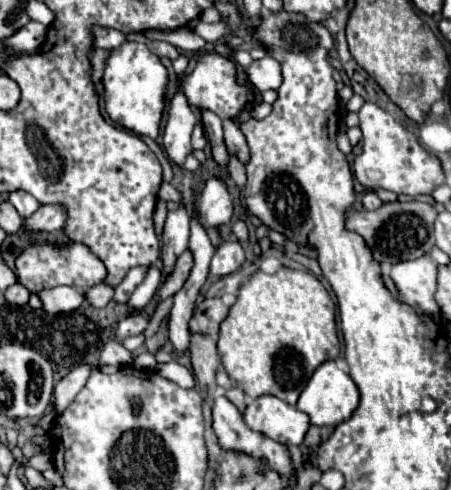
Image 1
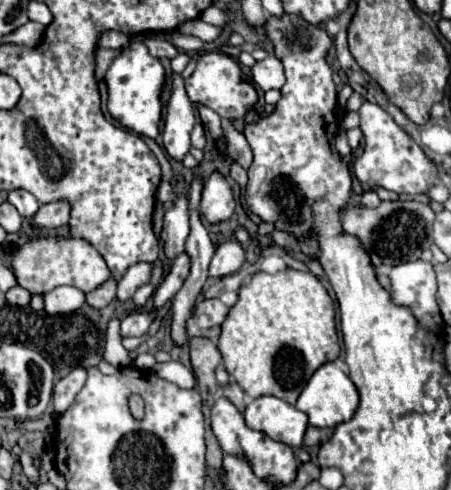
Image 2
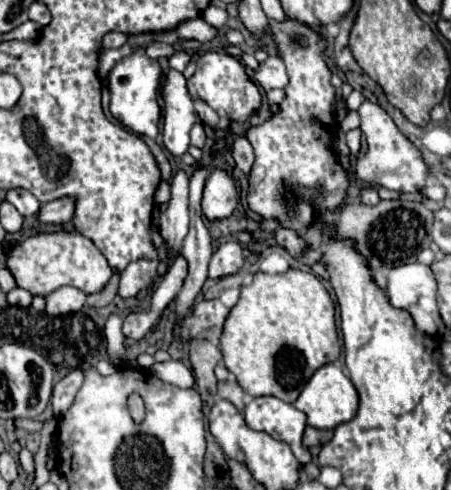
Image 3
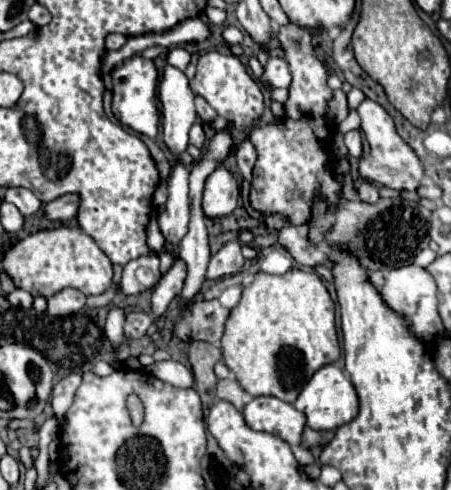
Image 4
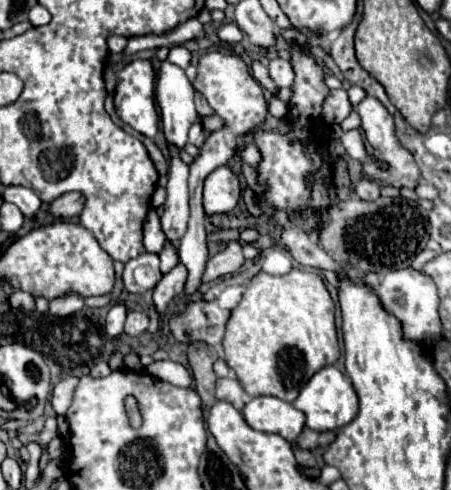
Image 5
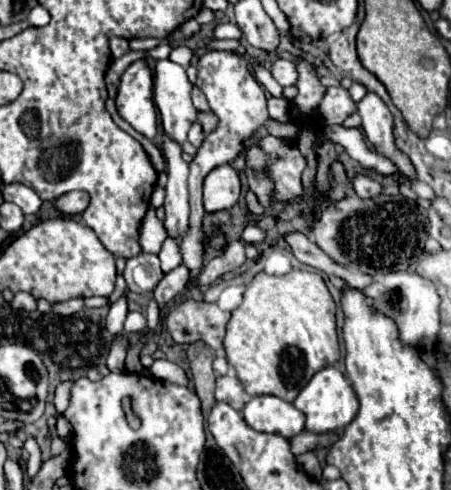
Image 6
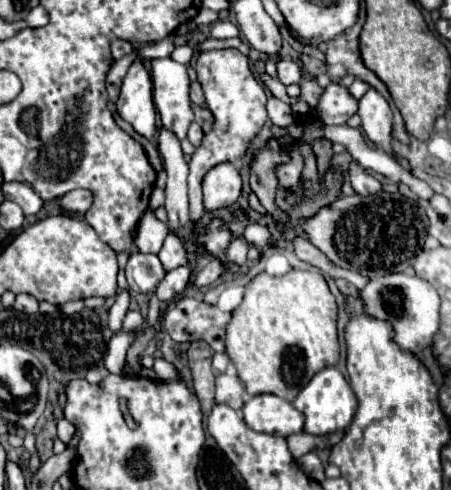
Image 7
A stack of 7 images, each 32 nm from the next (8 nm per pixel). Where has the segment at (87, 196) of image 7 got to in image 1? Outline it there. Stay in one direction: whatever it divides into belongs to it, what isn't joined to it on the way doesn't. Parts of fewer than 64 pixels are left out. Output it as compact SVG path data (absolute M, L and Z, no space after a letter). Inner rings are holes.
M40 206L32 216L24 220L26 230L54 232L66 224L66 212L62 206Z

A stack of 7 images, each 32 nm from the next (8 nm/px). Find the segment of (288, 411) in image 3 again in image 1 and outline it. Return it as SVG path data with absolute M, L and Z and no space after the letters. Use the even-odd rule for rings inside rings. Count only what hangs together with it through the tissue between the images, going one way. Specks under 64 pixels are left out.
M260 396L246 406L244 422L248 428L280 442L300 446L308 428L308 414L286 404L276 396Z

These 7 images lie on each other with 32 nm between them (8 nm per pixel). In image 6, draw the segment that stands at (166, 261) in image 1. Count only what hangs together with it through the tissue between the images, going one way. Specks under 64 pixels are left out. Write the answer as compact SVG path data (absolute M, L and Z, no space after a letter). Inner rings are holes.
M164 136L164 158L166 158L166 172L168 172L168 184L166 184L166 202L164 202L164 228L168 236L180 240L189 224L189 193L186 188L186 180L189 175L189 164L182 160L182 148Z

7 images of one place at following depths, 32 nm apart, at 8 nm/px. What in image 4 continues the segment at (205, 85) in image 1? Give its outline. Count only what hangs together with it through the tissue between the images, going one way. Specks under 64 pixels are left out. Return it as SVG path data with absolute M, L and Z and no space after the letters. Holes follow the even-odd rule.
M218 52L202 54L198 60L196 76L190 80L190 88L194 96L202 96L220 116L224 116L230 124L236 124L236 128L252 126L254 120L260 118L264 108L260 84L248 76L246 66L232 54L218 54Z

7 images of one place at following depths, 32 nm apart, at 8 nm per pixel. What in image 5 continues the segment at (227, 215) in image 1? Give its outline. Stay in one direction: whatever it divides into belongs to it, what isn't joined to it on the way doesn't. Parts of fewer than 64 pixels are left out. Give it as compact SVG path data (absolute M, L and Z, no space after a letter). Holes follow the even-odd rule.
M228 166L216 168L204 182L204 212L230 214L240 198L240 182Z

